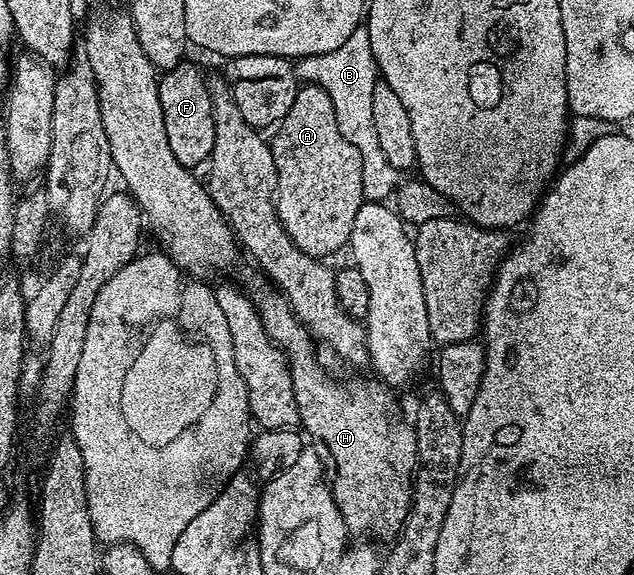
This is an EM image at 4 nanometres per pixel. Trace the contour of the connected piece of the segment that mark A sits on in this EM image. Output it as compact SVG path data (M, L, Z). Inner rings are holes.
M299 85L292 108L288 108L274 132L269 144L276 164L278 189L274 207L278 209L280 224L300 252L329 259L329 254L349 243L356 212L360 212L364 201L360 152L340 136L332 100L328 100L328 92L319 86Z

